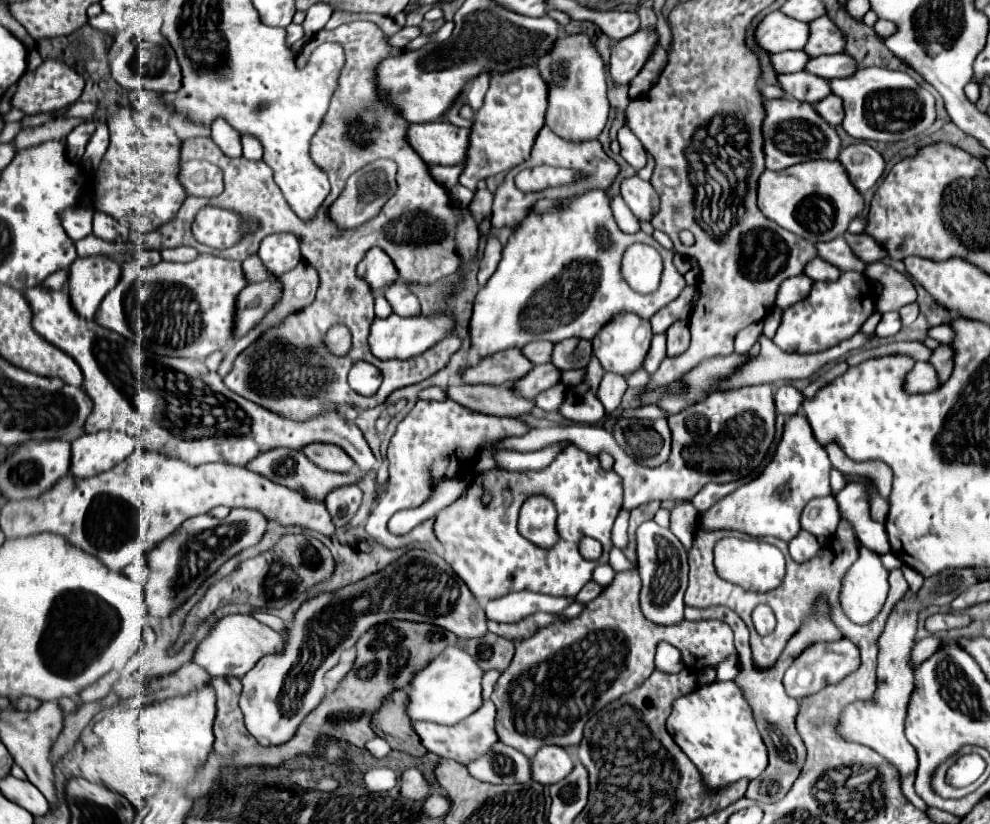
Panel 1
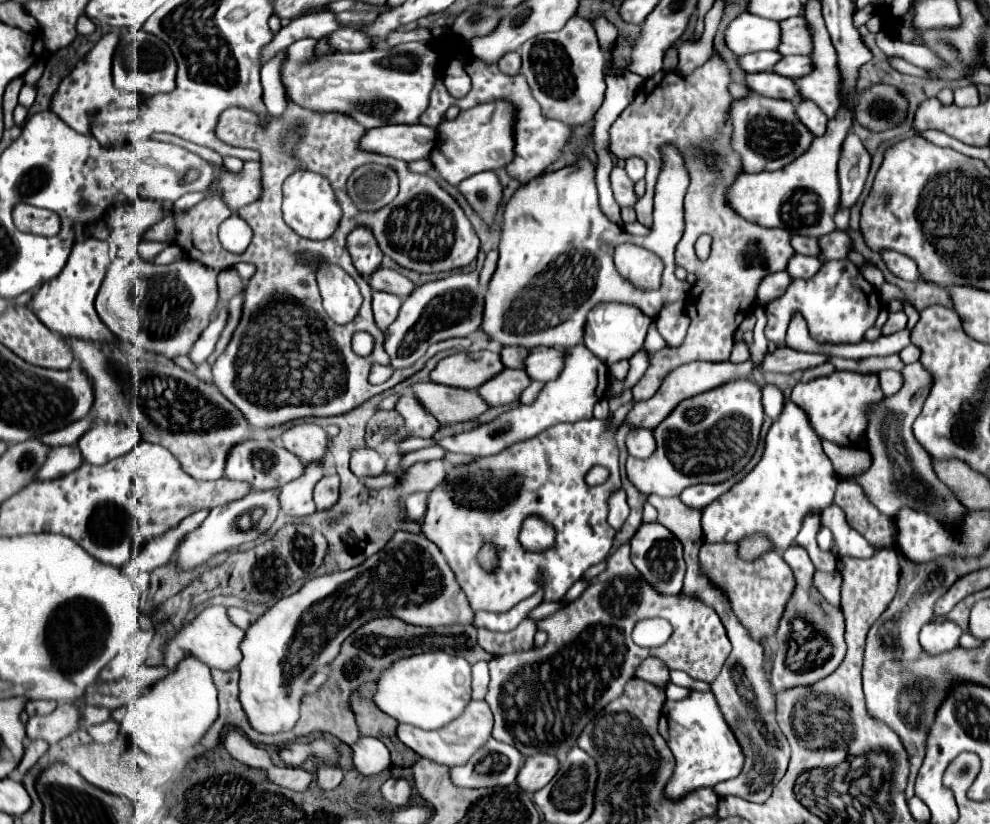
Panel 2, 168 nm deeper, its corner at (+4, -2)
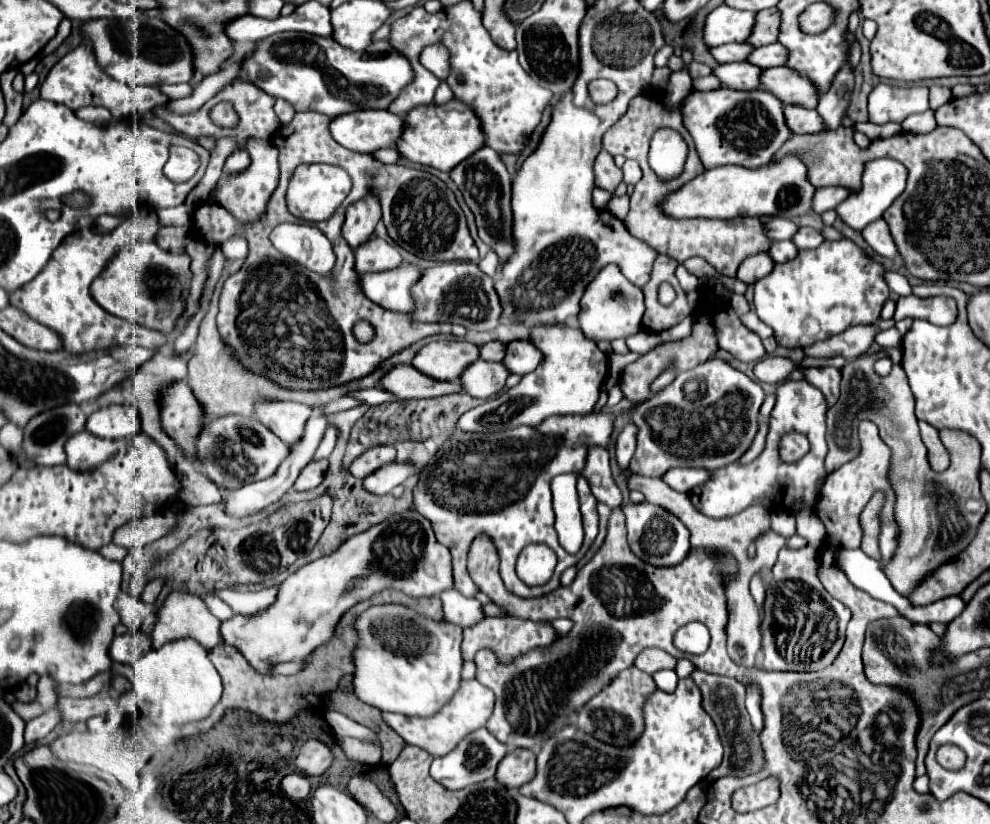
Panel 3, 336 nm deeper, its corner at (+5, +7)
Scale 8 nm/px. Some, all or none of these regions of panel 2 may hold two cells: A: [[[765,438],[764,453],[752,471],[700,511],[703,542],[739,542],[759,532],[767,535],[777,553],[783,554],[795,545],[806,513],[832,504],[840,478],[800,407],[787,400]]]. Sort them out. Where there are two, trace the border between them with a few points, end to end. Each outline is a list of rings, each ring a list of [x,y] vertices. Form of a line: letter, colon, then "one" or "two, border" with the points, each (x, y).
A: one

